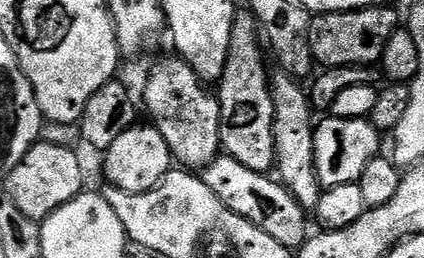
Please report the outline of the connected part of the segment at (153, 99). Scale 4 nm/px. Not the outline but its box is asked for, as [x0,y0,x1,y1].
[146,57,220,169]

